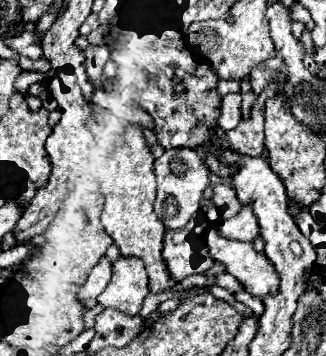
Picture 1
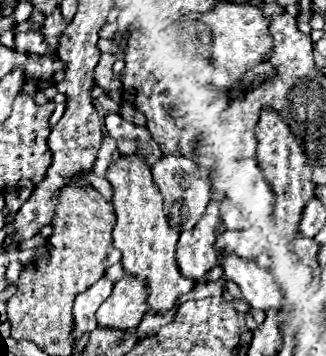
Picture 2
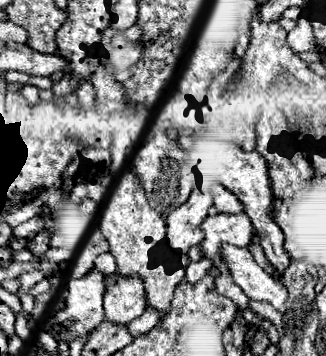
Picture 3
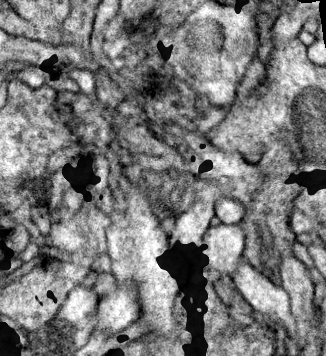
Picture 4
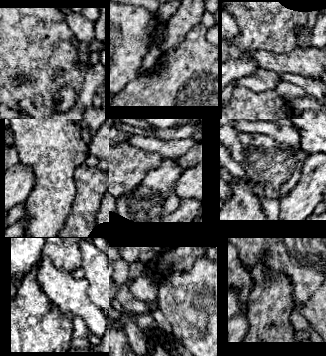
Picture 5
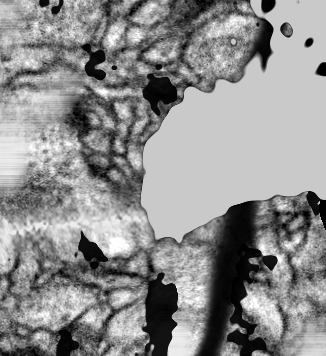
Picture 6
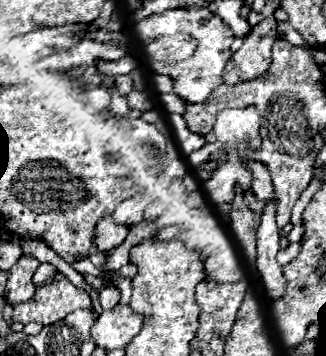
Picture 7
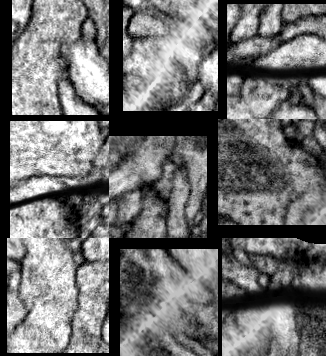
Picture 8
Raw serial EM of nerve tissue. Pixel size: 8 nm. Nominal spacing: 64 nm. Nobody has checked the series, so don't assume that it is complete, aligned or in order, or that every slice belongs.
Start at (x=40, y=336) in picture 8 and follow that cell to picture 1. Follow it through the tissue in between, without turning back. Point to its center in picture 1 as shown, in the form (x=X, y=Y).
(x=127, y=178)

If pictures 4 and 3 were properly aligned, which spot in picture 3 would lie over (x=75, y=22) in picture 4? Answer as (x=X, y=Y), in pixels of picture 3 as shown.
(x=77, y=30)

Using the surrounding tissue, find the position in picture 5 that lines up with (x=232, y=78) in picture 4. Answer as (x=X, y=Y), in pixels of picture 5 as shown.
(x=126, y=69)

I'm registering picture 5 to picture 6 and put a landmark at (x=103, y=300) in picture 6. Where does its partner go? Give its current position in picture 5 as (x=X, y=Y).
(x=167, y=165)

